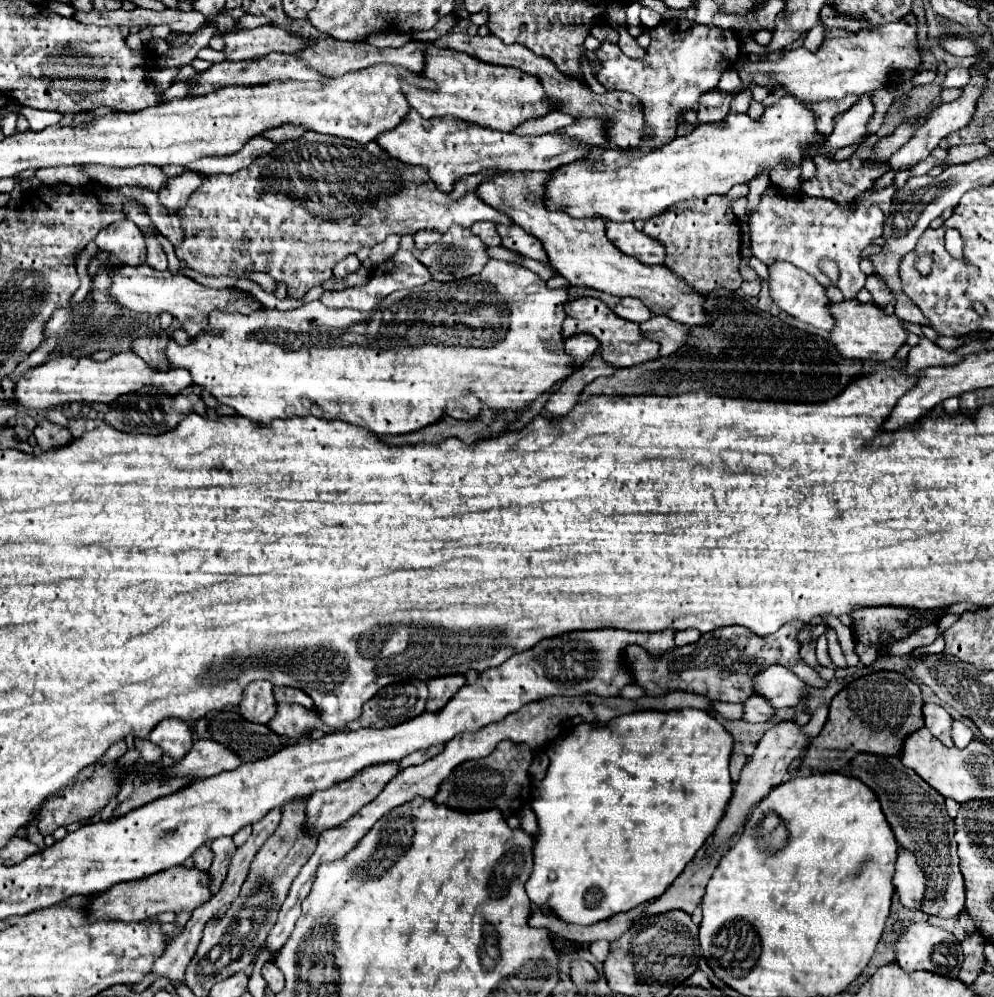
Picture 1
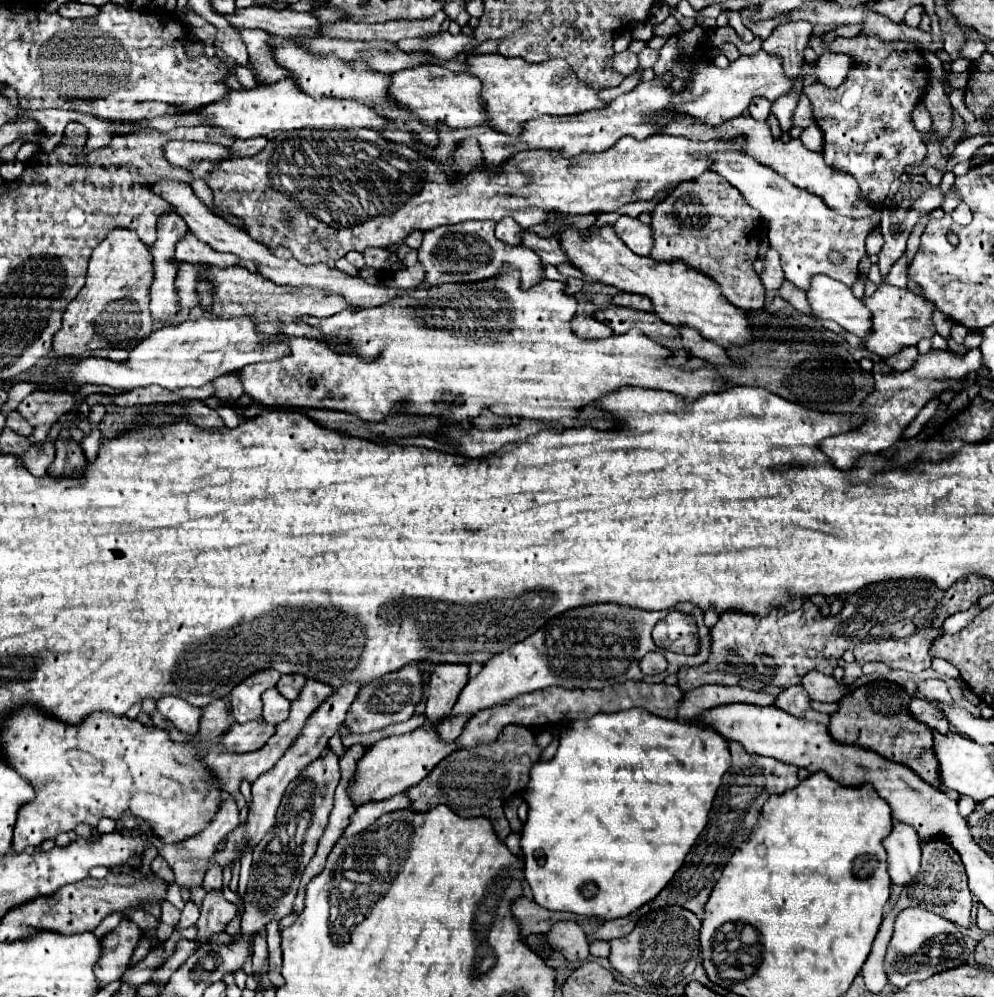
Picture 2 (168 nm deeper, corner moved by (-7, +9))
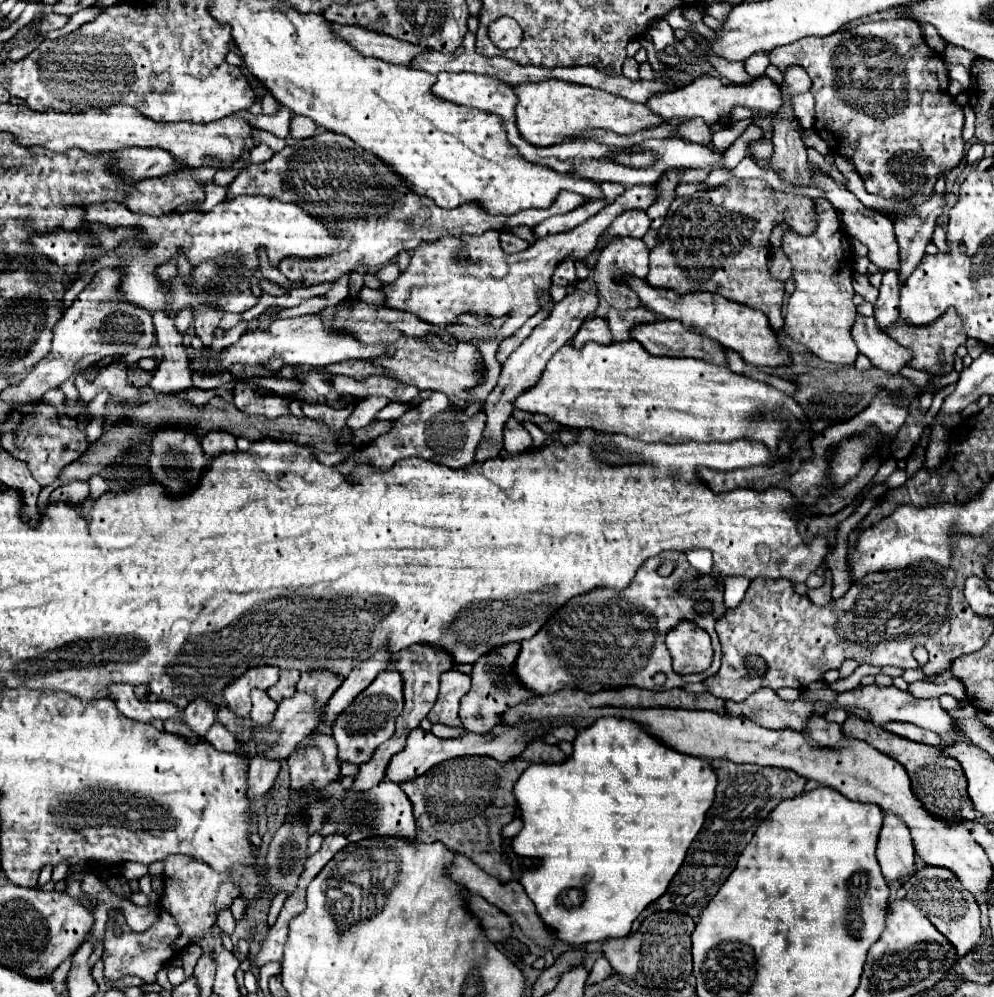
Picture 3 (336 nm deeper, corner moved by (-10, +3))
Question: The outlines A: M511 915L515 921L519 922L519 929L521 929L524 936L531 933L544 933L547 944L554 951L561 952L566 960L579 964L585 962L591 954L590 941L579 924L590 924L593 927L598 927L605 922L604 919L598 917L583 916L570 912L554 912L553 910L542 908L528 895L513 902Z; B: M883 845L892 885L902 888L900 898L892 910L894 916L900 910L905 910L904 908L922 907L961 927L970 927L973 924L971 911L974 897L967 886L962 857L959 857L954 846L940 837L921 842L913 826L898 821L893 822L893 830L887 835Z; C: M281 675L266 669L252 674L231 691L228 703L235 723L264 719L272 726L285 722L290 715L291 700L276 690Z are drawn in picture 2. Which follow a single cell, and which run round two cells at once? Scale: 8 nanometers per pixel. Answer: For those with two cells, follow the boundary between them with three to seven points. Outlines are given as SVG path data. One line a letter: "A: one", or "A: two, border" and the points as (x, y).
A: two, border (578, 924), (570, 920), (558, 921), (544, 933)
B: two, border (921, 842), (918, 871), (912, 880), (902, 888)
C: two, border (275, 687), (270, 687), (261, 696), (263, 718)

